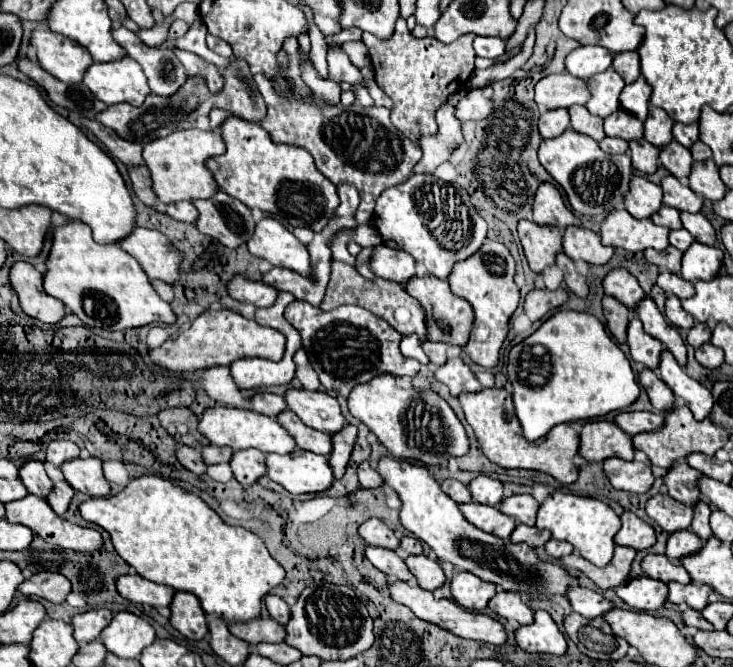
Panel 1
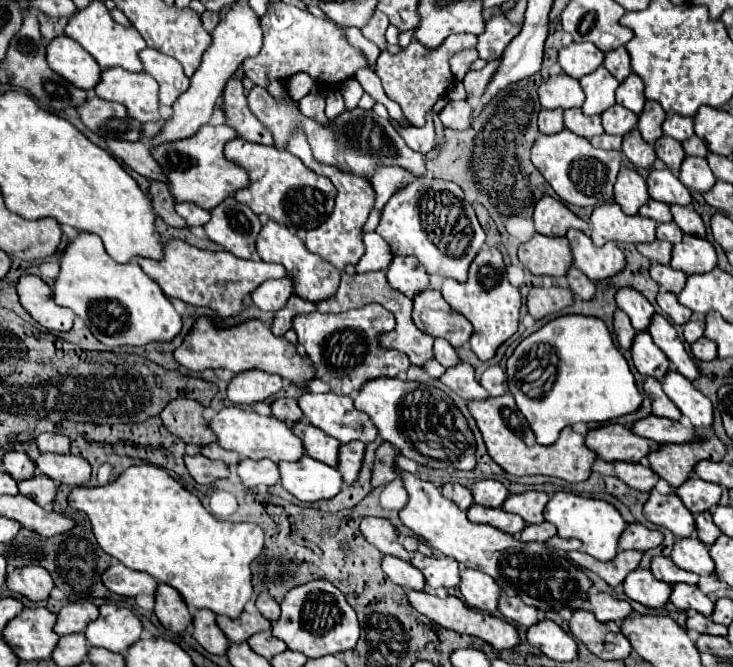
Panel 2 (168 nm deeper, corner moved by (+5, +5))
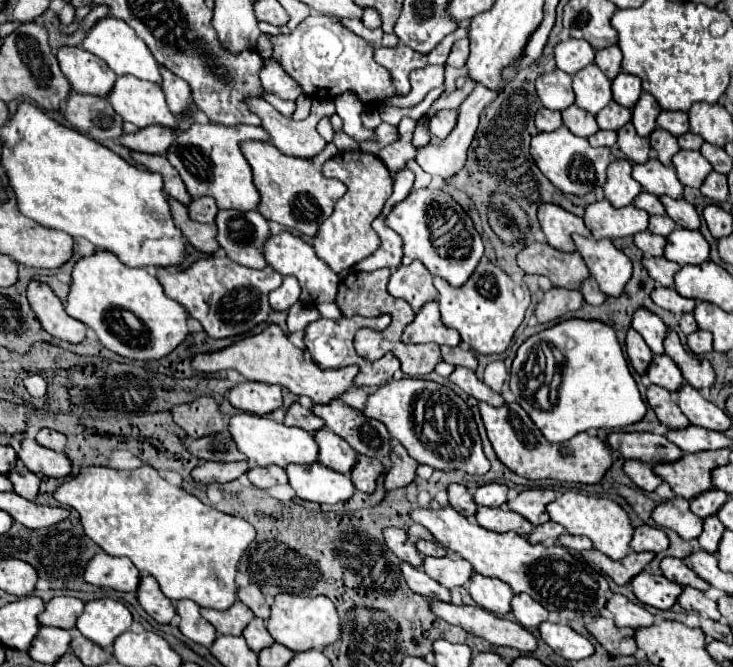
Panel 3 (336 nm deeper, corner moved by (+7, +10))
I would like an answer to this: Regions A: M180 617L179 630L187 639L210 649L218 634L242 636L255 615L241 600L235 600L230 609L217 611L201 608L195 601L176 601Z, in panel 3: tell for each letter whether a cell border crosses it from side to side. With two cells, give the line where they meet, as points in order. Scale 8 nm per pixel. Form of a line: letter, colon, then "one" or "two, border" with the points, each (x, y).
A: two, border (202, 608), (199, 611), (200, 614), (218, 633)

